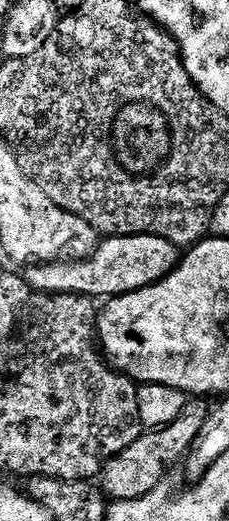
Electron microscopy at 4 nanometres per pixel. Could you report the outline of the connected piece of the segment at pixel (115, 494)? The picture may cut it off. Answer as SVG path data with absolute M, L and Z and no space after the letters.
M189 401L188 406L182 412L182 416L178 416L178 420L174 420L174 424L166 424L157 430L145 429L144 435L138 440L134 440L134 444L130 444L130 448L115 454L104 465L104 469L98 478L104 494L109 499L125 502L126 500L138 500L142 496L153 494L155 490L161 489L165 485L163 483L164 477L179 462L181 465L194 444L194 440L202 432L202 424L206 424L210 406L204 402L207 401Z

